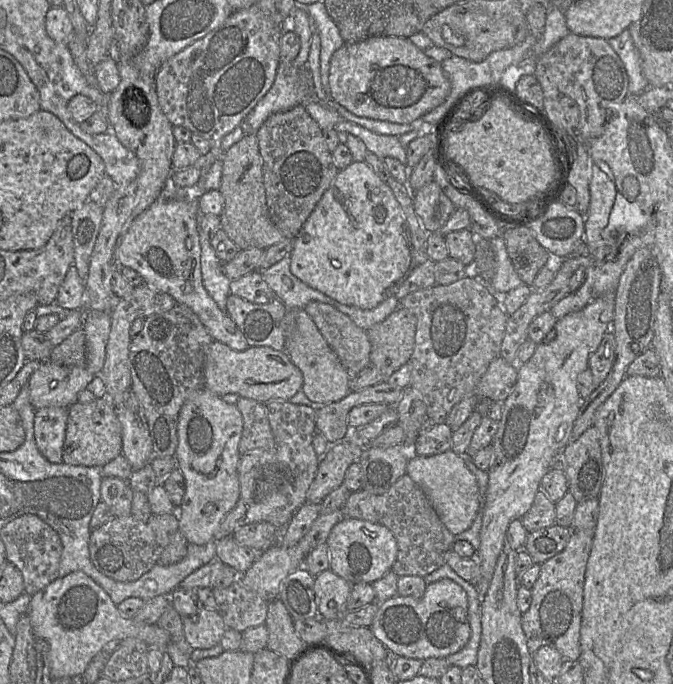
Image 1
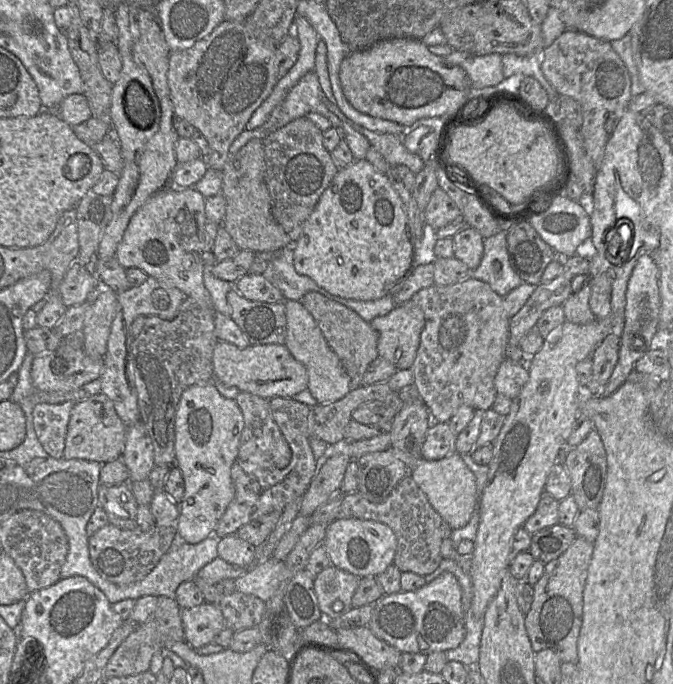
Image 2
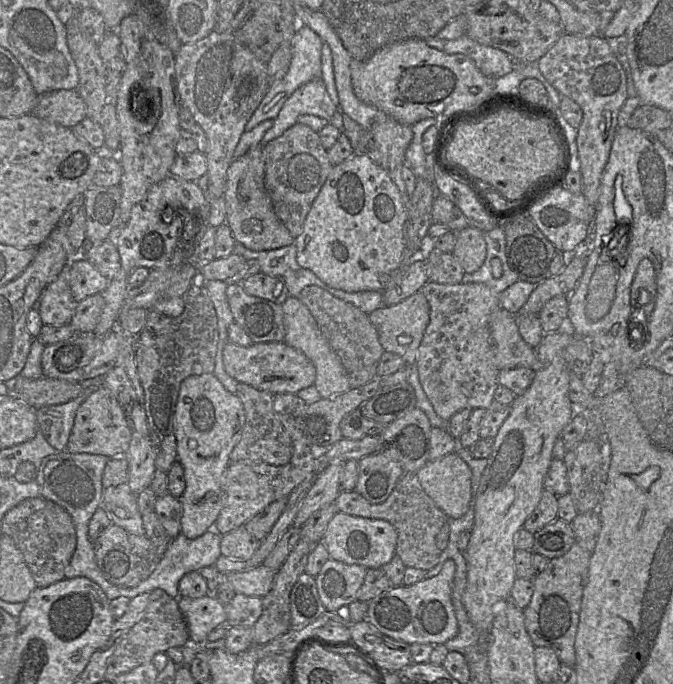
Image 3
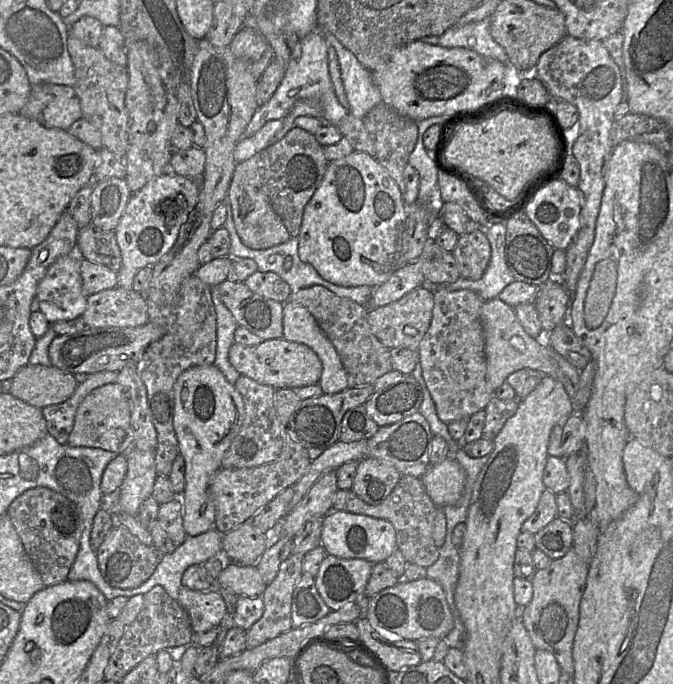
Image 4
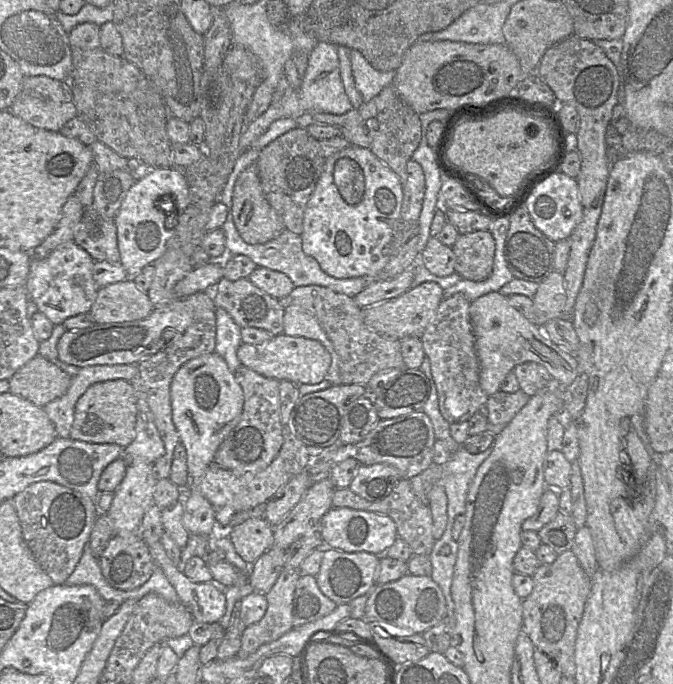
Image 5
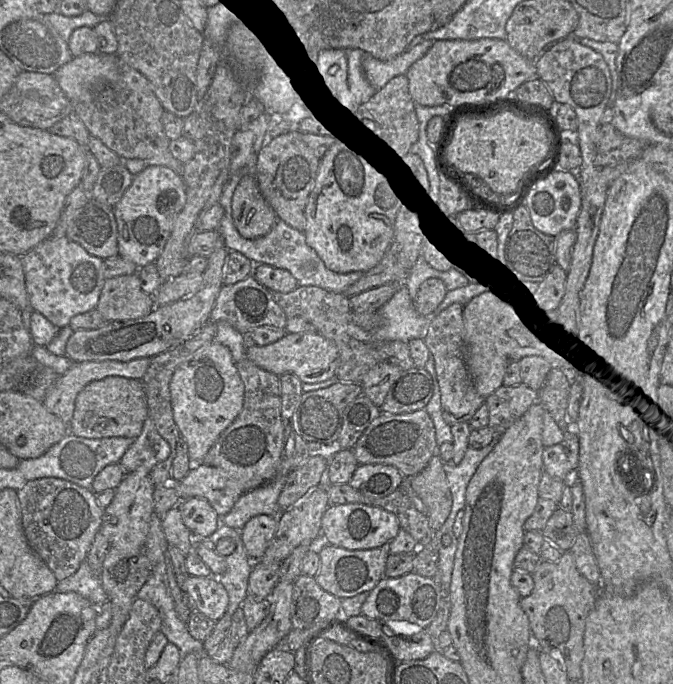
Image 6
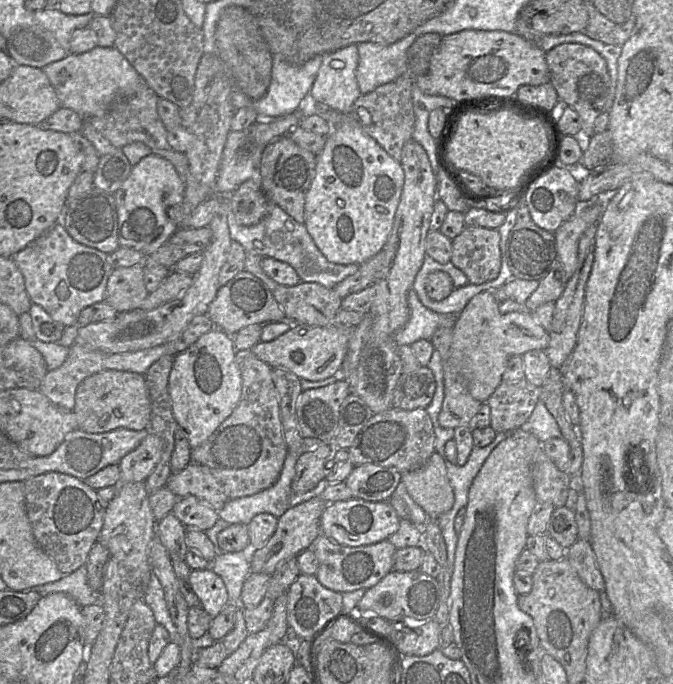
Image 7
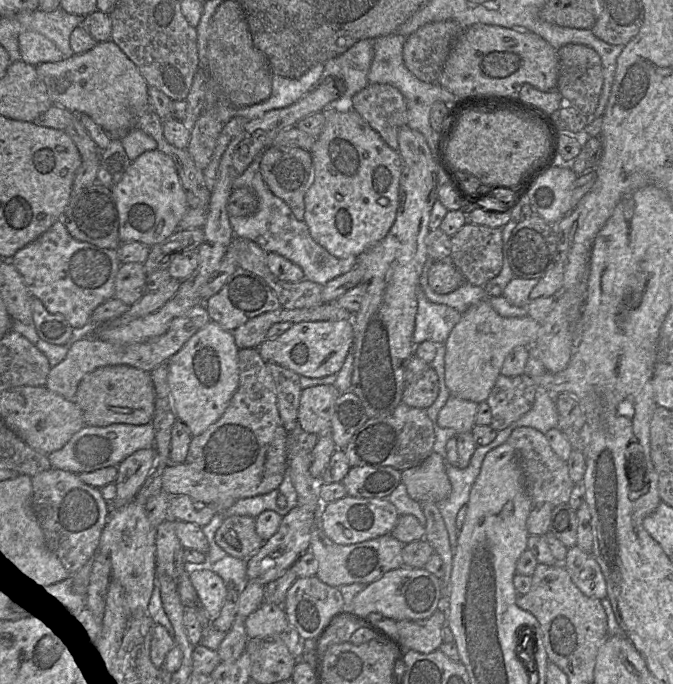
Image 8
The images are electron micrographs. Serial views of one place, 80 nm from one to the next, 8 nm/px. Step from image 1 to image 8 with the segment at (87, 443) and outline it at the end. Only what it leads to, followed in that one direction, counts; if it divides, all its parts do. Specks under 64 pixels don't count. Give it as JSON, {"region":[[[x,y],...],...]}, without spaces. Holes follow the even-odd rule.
{"region":[[[113,365],[95,369],[80,381],[74,402],[81,409],[85,426],[151,423],[155,410],[155,391],[150,372],[129,366]]]}

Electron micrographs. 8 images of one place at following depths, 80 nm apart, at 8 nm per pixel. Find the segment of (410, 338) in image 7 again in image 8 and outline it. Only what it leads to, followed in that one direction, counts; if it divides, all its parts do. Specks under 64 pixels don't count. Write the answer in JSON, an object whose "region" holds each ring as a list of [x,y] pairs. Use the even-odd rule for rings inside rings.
{"region":[[[418,289],[417,300],[413,343],[418,345],[424,341],[431,341],[444,344],[462,314],[446,305],[431,302],[422,289]]]}

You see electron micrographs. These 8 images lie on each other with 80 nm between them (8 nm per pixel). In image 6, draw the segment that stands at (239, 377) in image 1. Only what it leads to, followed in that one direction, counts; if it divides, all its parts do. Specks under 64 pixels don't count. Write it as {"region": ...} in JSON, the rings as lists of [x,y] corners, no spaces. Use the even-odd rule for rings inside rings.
{"region":[[[318,332],[286,333],[281,339],[266,346],[248,345],[245,358],[277,376],[291,373],[302,383],[319,383],[335,376],[339,351],[334,342]]]}

